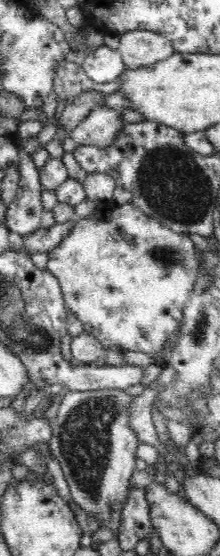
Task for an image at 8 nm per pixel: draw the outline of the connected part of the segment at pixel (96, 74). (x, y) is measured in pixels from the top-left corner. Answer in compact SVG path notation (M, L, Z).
M105 44L85 53L82 67L89 79L99 84L113 82L127 69L121 55Z

